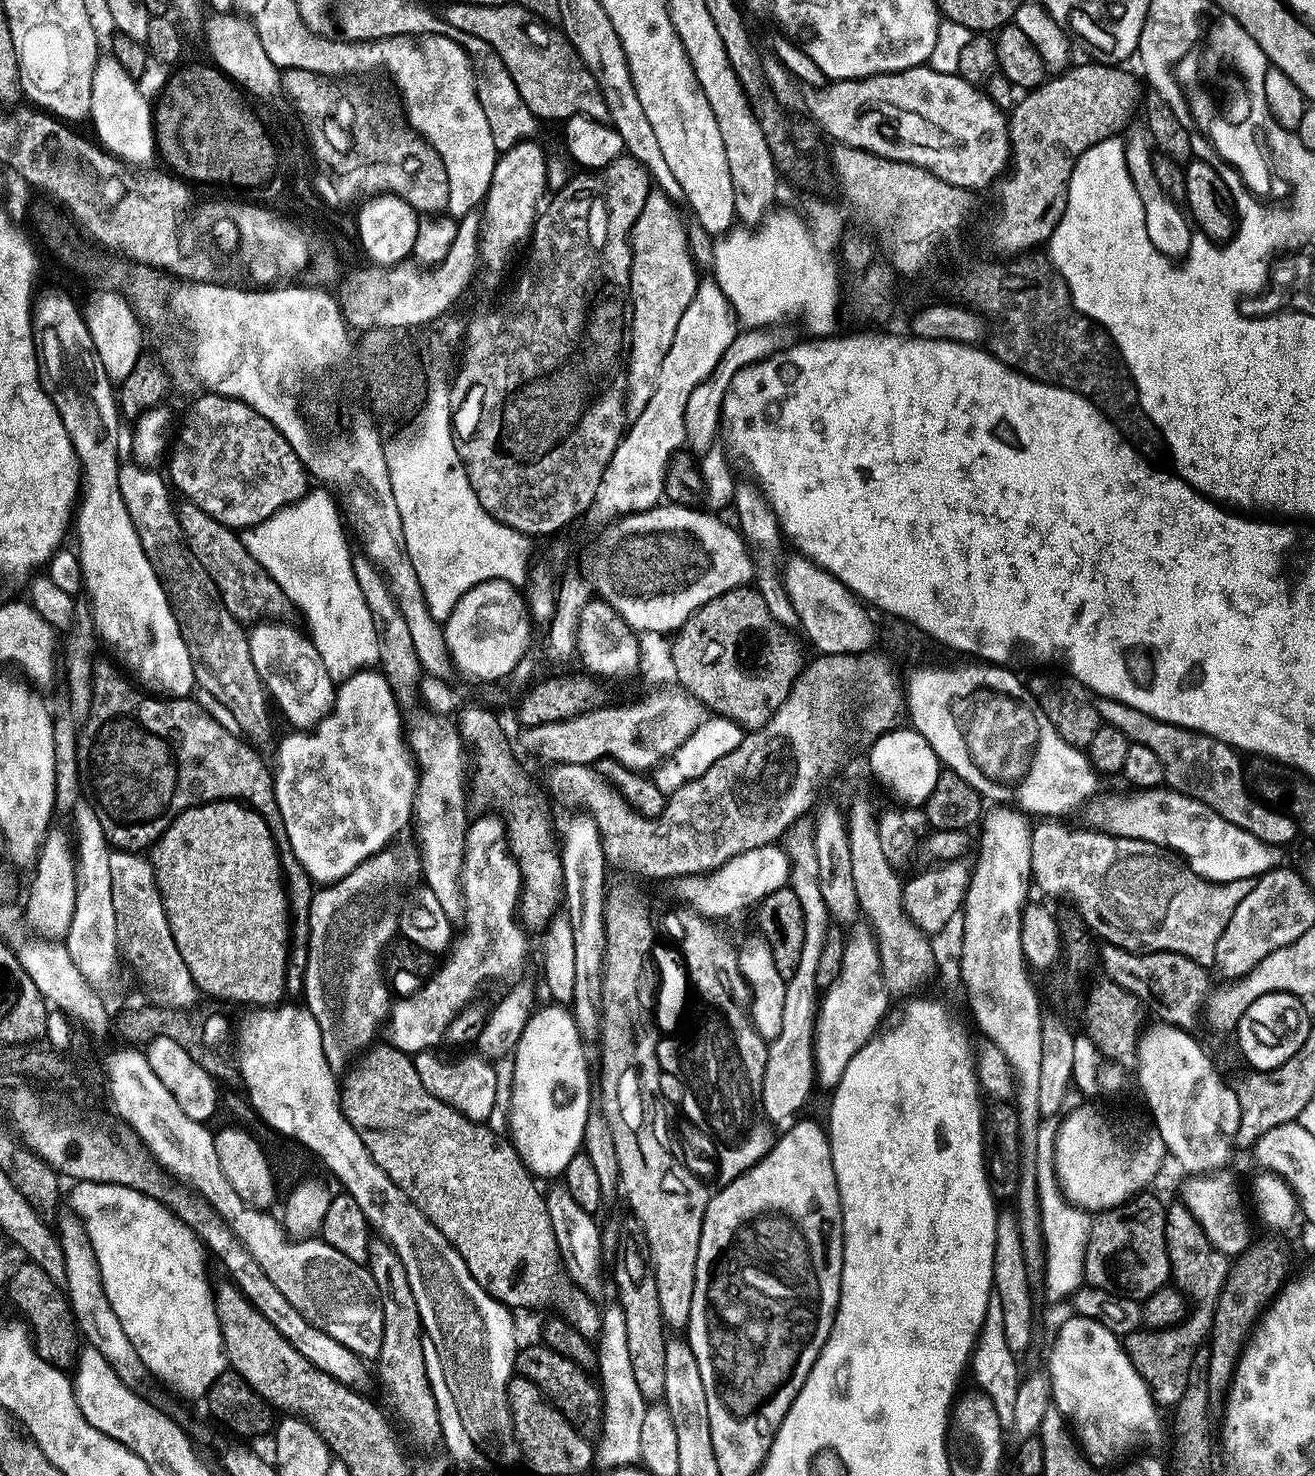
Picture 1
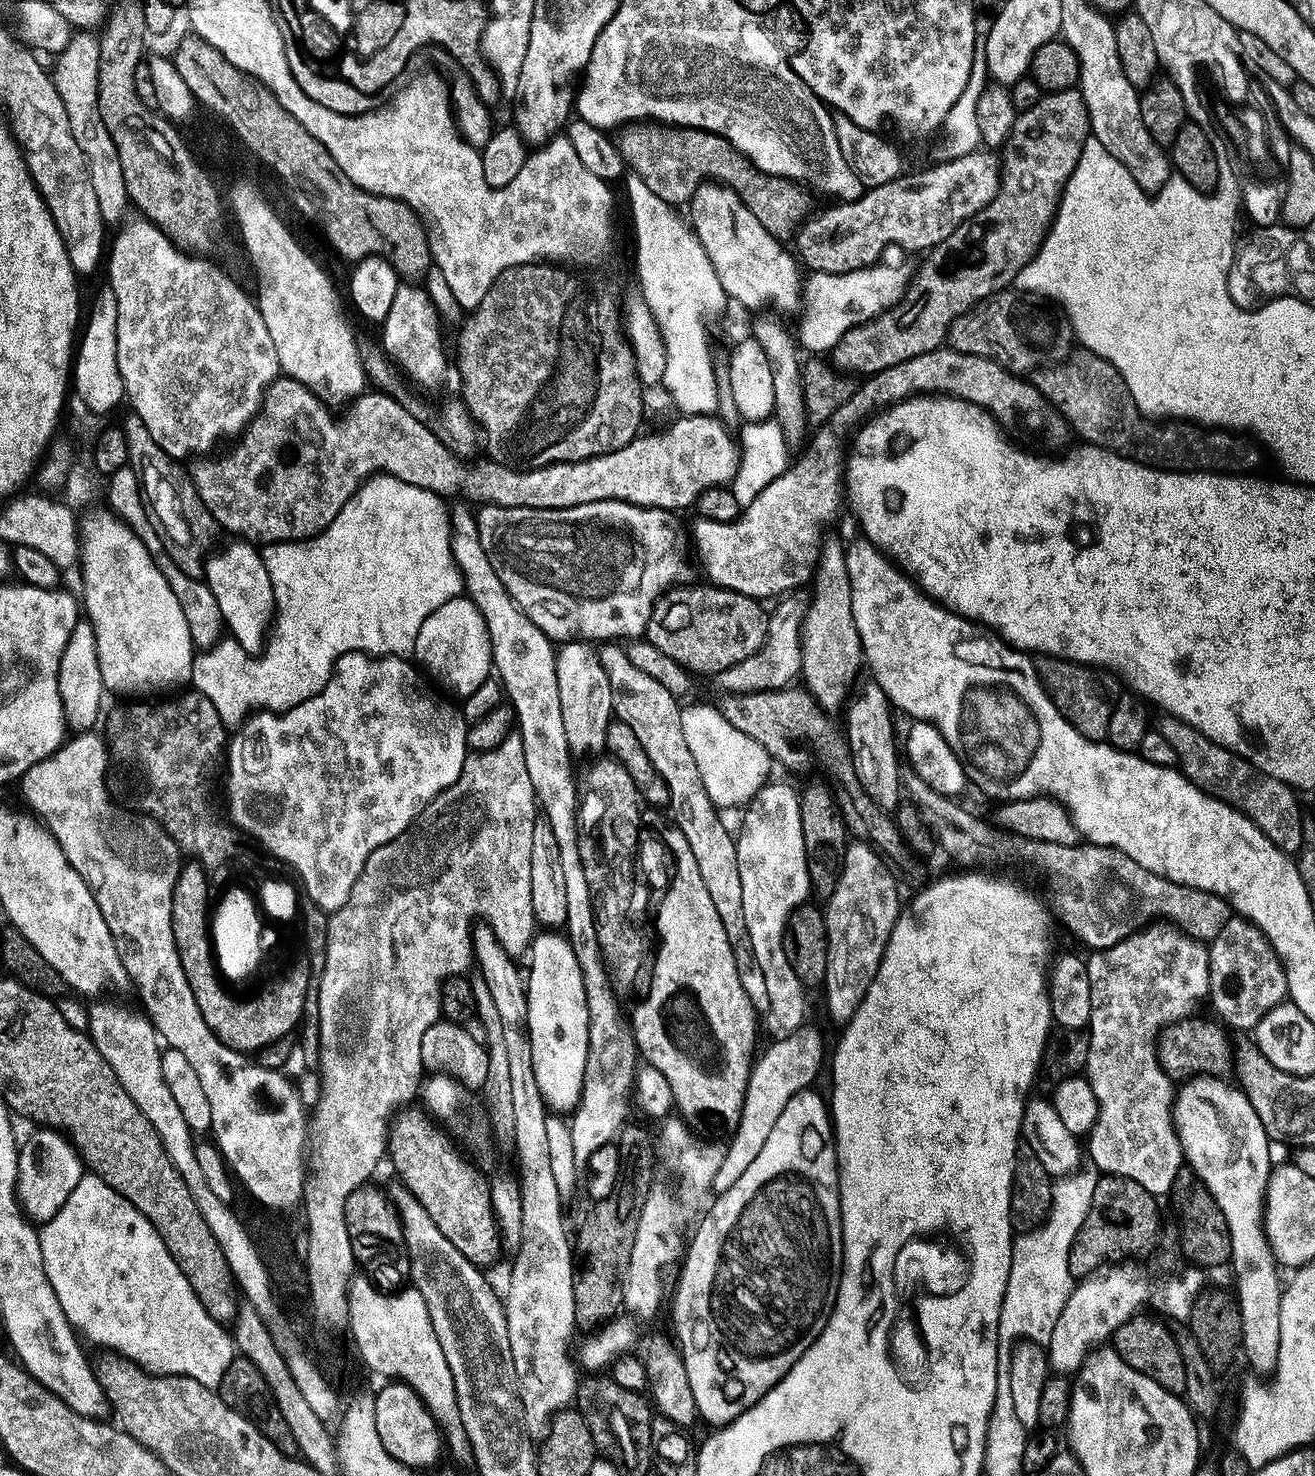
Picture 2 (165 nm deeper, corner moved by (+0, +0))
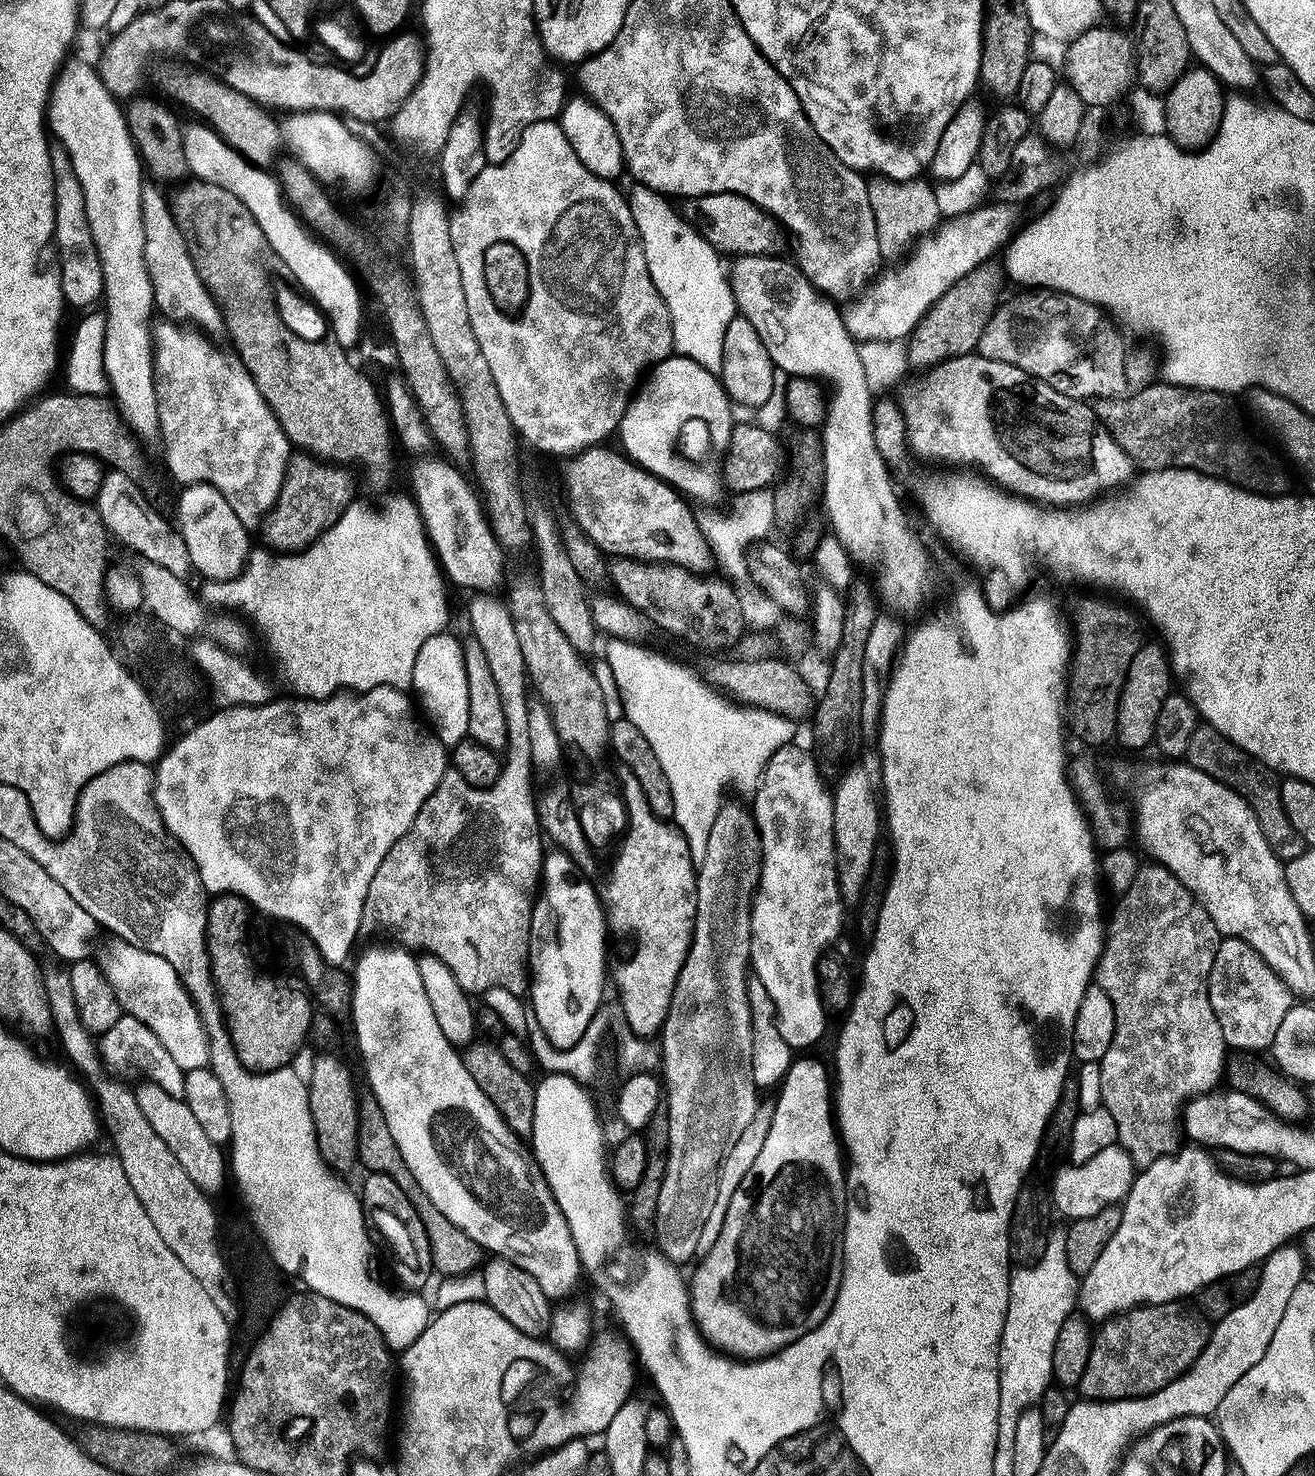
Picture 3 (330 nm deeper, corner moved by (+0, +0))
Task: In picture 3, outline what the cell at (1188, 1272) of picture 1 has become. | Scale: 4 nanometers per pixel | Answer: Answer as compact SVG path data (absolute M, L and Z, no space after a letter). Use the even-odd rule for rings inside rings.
M1176 1302L1150 1304L1103 1321L1092 1342L1079 1395L1089 1400L1135 1400L1138 1396L1152 1396L1178 1379L1202 1354L1210 1331L1203 1315L1180 1306Z

